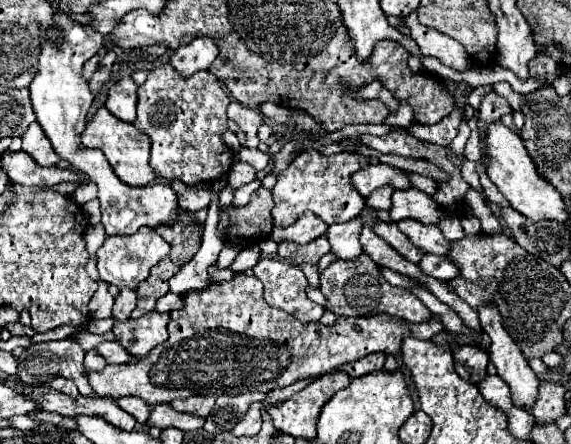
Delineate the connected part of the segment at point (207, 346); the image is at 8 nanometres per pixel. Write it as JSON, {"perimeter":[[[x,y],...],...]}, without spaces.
{"perimeter":[[[236,273],[230,281],[210,283],[202,291],[188,291],[182,295],[184,307],[170,313],[168,331],[170,337],[158,345],[150,355],[136,357],[130,365],[106,365],[102,371],[86,371],[88,381],[98,397],[126,397],[134,395],[146,401],[146,405],[158,403],[172,403],[174,399],[186,399],[194,395],[242,395],[248,391],[262,391],[268,393],[278,387],[288,387],[300,379],[320,377],[330,371],[336,371],[344,363],[362,359],[370,353],[386,353],[396,355],[400,351],[402,337],[416,337],[416,339],[430,339],[436,333],[444,331],[444,325],[438,317],[432,317],[428,323],[408,323],[398,317],[390,315],[374,315],[374,317],[338,317],[332,327],[324,327],[322,323],[308,323],[302,325],[298,319],[290,317],[280,309],[270,307],[262,297],[262,283],[258,277],[248,277],[244,273]]]}

